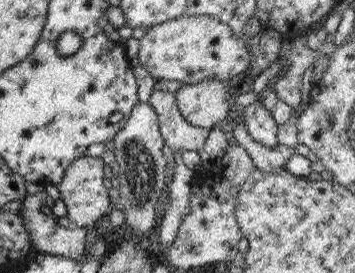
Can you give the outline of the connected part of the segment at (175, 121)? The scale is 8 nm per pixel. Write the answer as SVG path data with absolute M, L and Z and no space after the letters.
M152 89L147 103L154 109L163 145L174 151L196 150L208 134L206 128L195 128L179 113L174 93Z

